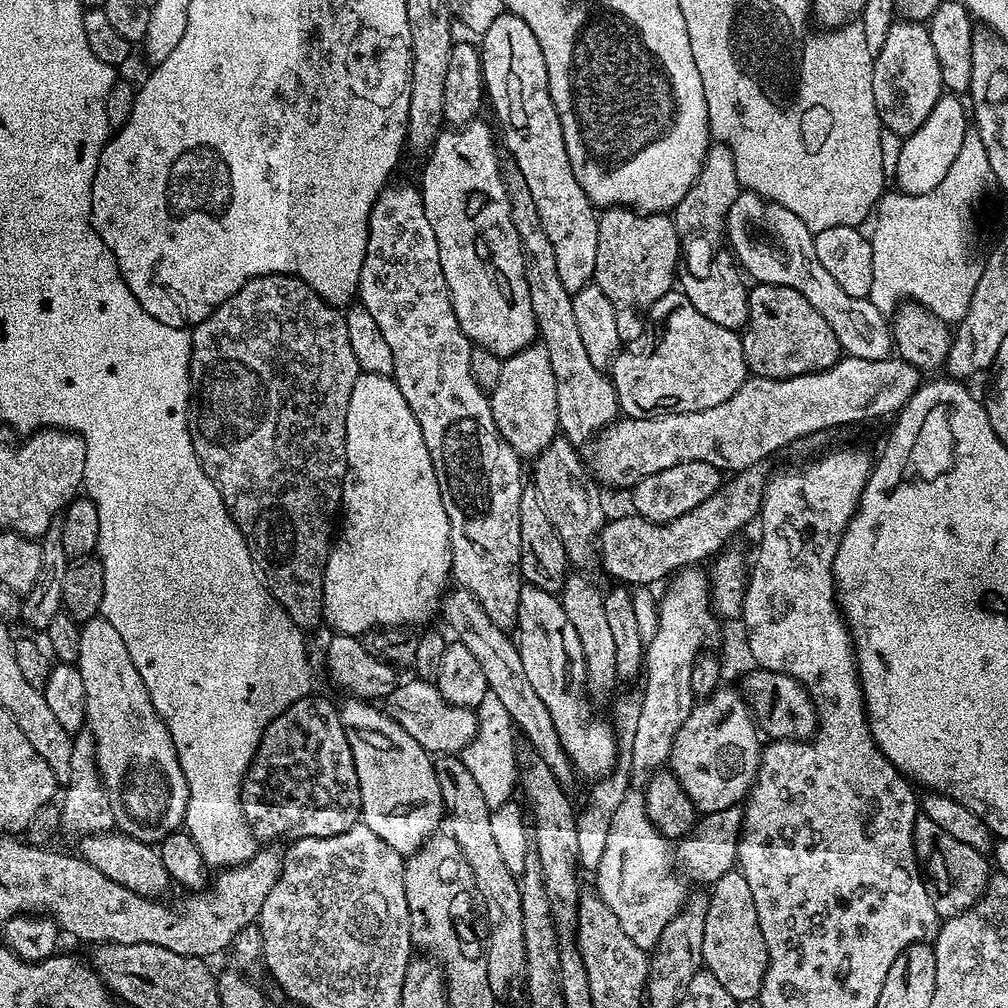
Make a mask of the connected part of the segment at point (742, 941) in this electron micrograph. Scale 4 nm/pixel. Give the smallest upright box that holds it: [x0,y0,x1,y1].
[702,870,768,1000]

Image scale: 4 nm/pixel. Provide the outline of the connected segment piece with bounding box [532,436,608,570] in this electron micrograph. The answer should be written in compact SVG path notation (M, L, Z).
M556 437L542 453L535 457L532 482L552 526L563 542L569 563L582 567L579 569L588 570L584 568L596 562L598 556L596 541L608 515L604 512L604 504L599 492L601 489L597 481L588 475L587 467L577 452L579 452L577 447L564 437Z

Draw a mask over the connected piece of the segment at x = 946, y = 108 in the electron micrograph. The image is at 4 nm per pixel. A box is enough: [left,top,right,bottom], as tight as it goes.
[896,94,970,196]

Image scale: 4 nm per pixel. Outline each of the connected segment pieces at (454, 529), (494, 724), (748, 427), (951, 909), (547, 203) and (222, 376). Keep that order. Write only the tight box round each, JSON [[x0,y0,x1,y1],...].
[[358,182,525,630],[462,692,518,809],[586,355,922,490],[912,814,990,917],[478,10,598,292],[188,276,360,630]]

